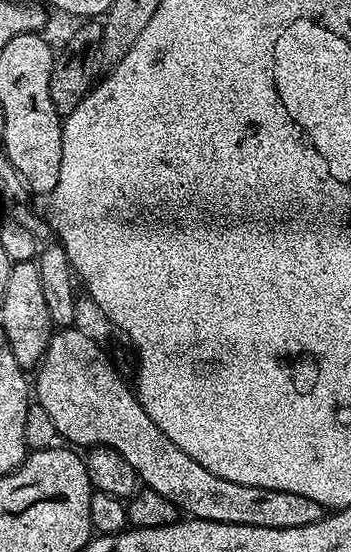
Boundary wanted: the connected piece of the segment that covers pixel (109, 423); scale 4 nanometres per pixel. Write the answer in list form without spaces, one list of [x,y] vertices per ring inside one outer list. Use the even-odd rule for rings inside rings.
[[[62,327],[51,332],[50,342],[46,353],[42,357],[42,364],[37,366],[38,378],[33,378],[32,393],[36,403],[48,411],[52,423],[56,423],[56,431],[63,442],[74,447],[86,445],[93,447],[103,445],[116,450],[134,469],[139,482],[145,488],[164,495],[183,514],[199,521],[219,521],[233,525],[247,525],[248,527],[272,527],[273,529],[287,529],[288,527],[308,527],[308,523],[316,523],[324,516],[324,506],[312,503],[305,495],[296,495],[296,491],[276,491],[272,487],[248,487],[244,483],[232,483],[228,479],[220,479],[212,475],[196,459],[184,455],[156,423],[144,411],[138,402],[135,390],[126,386],[126,381],[114,370],[110,357],[79,327]]]

